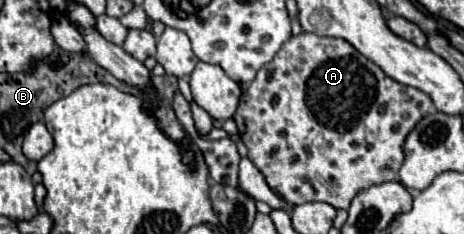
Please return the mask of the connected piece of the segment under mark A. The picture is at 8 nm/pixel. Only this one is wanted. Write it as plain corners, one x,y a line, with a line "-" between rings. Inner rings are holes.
300,33
290,37
274,55
274,61
266,63
244,89
234,121
240,139
248,147
248,159
260,169
270,189
280,193
288,203
322,201
334,205
334,209
348,209
358,191
398,179
398,169
404,161
402,143
430,107
432,101
426,93
392,81
348,41

